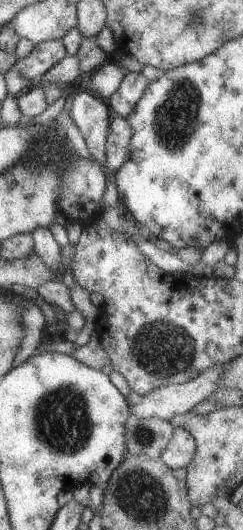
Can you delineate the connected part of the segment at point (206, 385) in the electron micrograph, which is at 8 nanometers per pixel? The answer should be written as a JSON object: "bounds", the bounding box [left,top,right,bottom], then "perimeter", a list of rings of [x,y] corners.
{"bounds":[126,363,226,421],"perimeter":[[[226,363],[214,364],[213,366],[208,366],[205,370],[197,374],[195,378],[183,384],[172,384],[163,388],[156,388],[143,396],[136,395],[130,391],[126,397],[128,412],[139,419],[158,418],[164,421],[168,421],[168,419],[176,414],[187,414],[201,401],[207,399],[211,393],[215,392],[225,369]]]}

